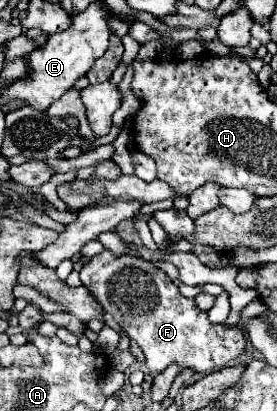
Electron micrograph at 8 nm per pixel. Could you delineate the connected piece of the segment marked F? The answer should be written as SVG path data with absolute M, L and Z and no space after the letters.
M102 250L82 266L80 280L98 304L142 348L146 366L152 374L160 374L172 364L180 370L190 368L208 374L228 366L228 362L244 354L244 332L238 326L212 324L208 312L200 310L194 298L182 296L178 286L154 262L136 256L114 256Z

